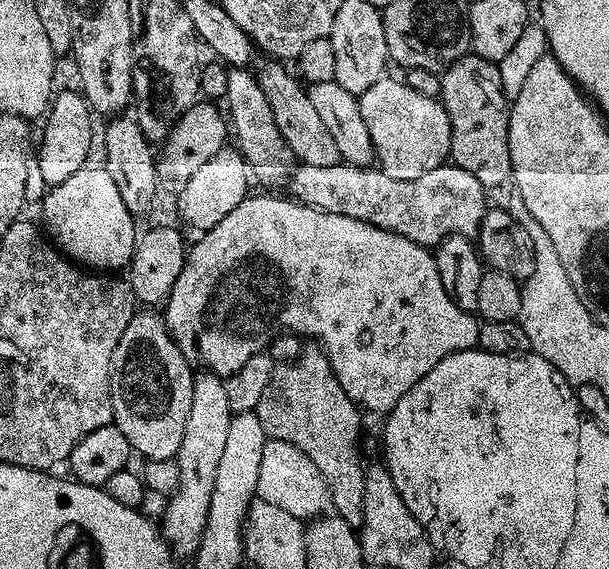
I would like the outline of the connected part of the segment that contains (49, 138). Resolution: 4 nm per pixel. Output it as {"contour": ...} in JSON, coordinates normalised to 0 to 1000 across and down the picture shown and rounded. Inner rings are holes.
{"contour":[[[97,160],[90,167],[79,202],[74,206],[76,234],[69,239],[69,269],[61,269],[59,295],[69,301],[76,327],[94,327],[112,320],[118,306],[149,286],[148,265],[154,260],[154,211],[151,192],[133,160]]]}

